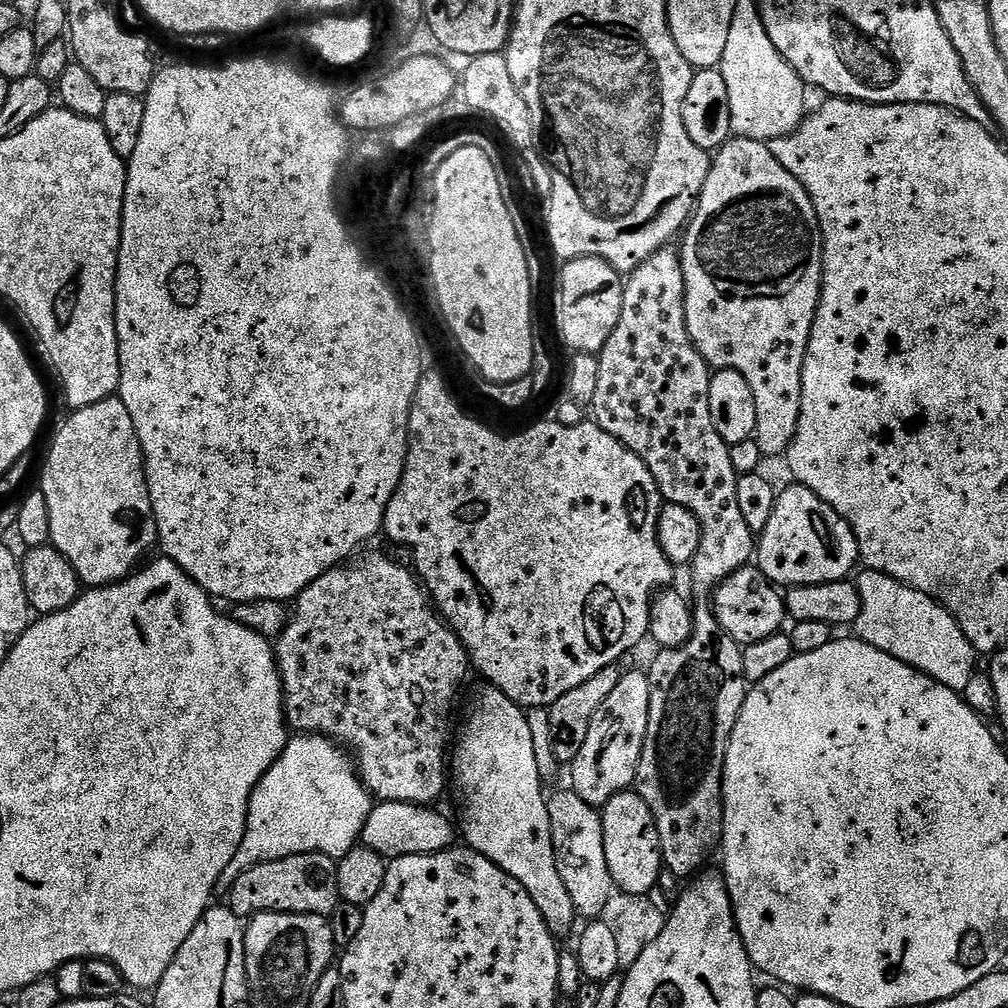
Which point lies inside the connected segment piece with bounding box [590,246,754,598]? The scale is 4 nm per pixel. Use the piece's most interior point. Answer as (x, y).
(653, 394)

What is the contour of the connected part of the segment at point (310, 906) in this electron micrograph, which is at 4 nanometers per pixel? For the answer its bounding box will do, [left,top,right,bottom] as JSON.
[226,852,341,918]

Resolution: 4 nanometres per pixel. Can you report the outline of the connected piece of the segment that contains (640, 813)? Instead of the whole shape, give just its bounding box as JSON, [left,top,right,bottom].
[601,790,662,895]

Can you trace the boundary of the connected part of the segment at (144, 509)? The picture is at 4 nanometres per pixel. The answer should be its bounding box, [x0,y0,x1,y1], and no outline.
[38,399,158,588]

